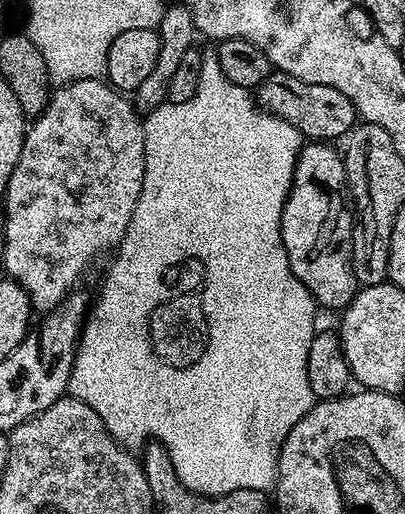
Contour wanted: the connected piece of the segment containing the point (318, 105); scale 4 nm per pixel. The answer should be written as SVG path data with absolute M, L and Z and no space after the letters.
M273 71L268 78L254 89L254 100L265 113L272 113L278 119L290 123L301 138L316 143L332 143L335 137L343 138L352 132L358 118L356 108L342 91L326 87L322 83L306 83L294 79L294 75Z

